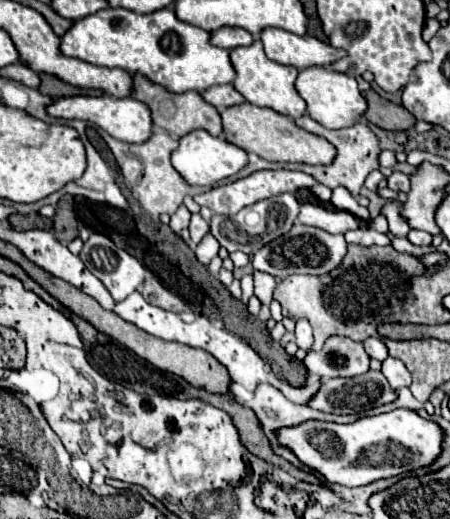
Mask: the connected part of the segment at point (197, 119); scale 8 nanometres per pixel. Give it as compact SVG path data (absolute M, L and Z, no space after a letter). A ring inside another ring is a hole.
M135 74L133 76L133 84L135 84L133 98L141 100L143 104L147 104L151 108L151 112L153 112L153 124L163 128L163 130L167 130L169 134L185 136L185 134L189 134L191 130L197 130L197 128L207 130L211 136L221 136L223 134L221 116L219 116L217 108L211 106L209 102L205 102L199 92L175 94L175 92L169 92L163 86L151 82L149 78L143 78L143 74Z

